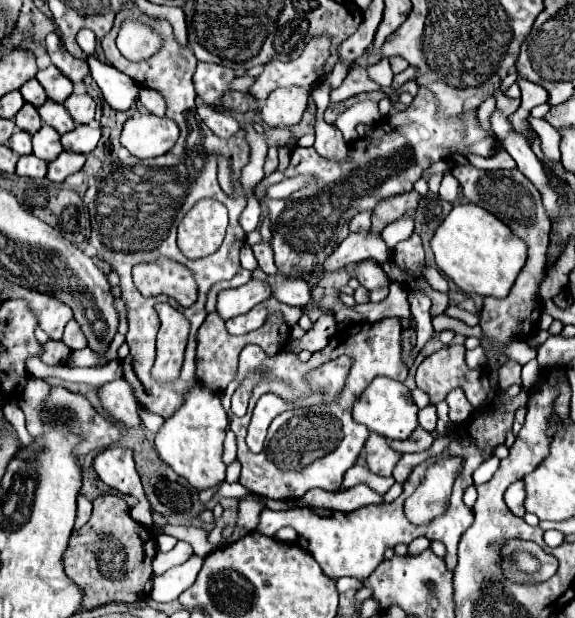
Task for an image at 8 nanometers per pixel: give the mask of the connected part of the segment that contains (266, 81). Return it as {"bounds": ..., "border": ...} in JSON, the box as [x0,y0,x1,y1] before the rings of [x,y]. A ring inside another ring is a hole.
{"bounds":[250,36,330,102],"border":[[[318,36],[314,40],[310,40],[310,44],[306,46],[304,54],[292,62],[278,62],[278,60],[272,60],[266,64],[264,72],[260,74],[260,78],[254,82],[254,86],[250,88],[250,94],[254,94],[256,100],[264,102],[268,98],[268,94],[272,90],[276,90],[278,86],[302,86],[302,88],[310,88],[320,76],[318,72],[322,70],[326,58],[328,58],[328,46],[330,46],[330,40],[326,36]]]}

